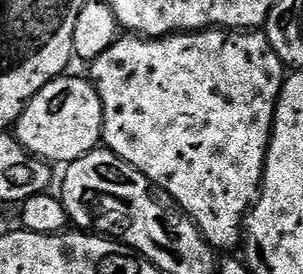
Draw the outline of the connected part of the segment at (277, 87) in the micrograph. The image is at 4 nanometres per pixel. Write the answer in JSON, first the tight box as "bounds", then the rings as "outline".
{"bounds":[90,26,286,254],"outline":[[[215,26],[198,32],[182,32],[159,38],[124,34],[114,42],[114,46],[110,46],[110,50],[106,50],[106,54],[91,61],[90,68],[92,68],[90,79],[95,84],[98,98],[102,102],[103,147],[118,154],[126,162],[130,162],[130,166],[134,166],[142,174],[146,174],[151,184],[156,185],[157,188],[163,188],[165,193],[176,201],[176,207],[194,221],[211,248],[224,254],[239,249],[244,238],[248,214],[260,194],[260,185],[264,183],[264,163],[268,157],[268,144],[272,141],[272,123],[276,120],[276,103],[280,100],[280,92],[284,89],[286,79],[286,65],[270,46],[267,35],[260,30],[225,30]]]}

